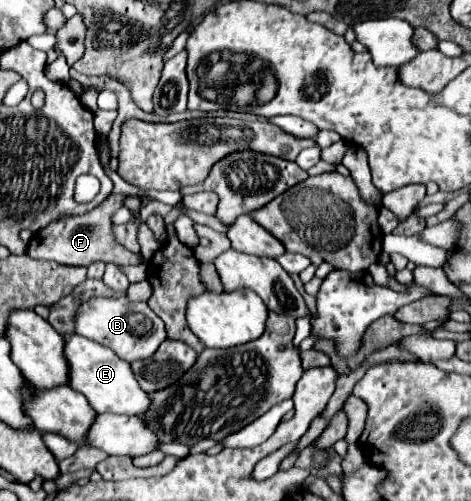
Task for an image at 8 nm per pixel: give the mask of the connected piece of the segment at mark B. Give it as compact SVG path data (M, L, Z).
M91 298L87 300L75 318L75 330L79 336L95 340L103 346L109 346L127 362L145 360L145 356L153 356L163 340L167 340L163 320L147 306L147 302L129 302L123 298Z

